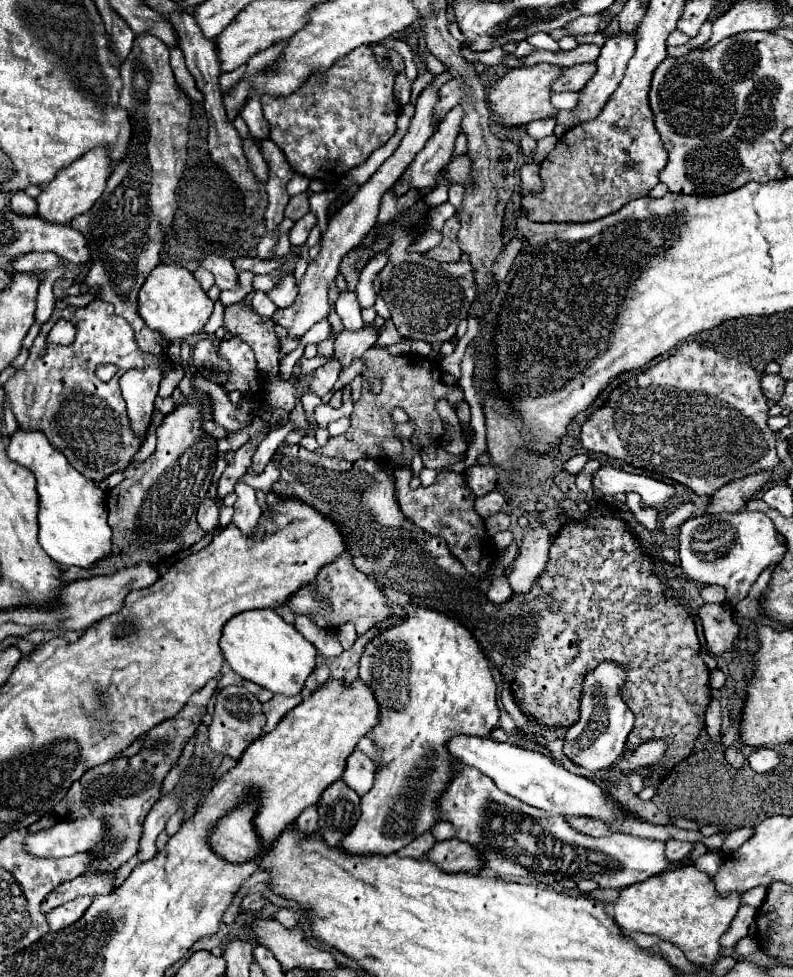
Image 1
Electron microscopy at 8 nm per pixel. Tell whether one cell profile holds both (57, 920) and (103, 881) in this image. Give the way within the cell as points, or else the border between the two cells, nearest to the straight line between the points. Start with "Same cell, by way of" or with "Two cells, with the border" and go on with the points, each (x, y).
Two cells, with the border (46, 913), (50, 912), (53, 908), (57, 908), (57, 906), (61, 906), (61, 904), (73, 901), (79, 896), (94, 897)

